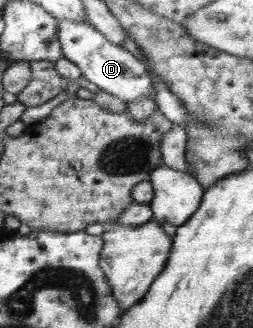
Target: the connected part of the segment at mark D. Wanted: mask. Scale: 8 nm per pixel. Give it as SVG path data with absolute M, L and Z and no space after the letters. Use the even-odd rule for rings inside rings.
M56 19L56 36L62 48L62 56L80 70L84 80L98 86L100 91L117 97L125 105L138 97L150 97L154 101L154 84L150 82L149 71L142 66L142 62L121 45L108 41L87 21Z

